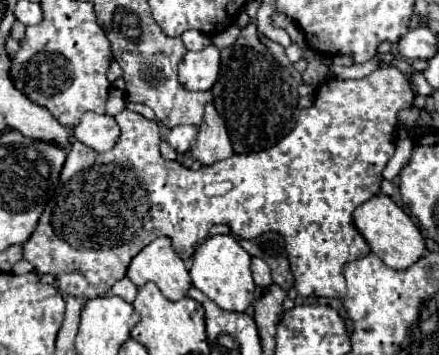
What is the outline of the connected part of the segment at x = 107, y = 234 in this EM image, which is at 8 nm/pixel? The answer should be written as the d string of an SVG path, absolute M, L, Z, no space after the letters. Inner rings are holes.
M388 65L388 67L380 67L376 69L374 73L370 73L368 77L364 79L328 79L324 81L318 91L316 91L316 99L314 99L314 105L308 107L308 109L302 109L300 115L298 115L298 121L296 121L296 127L280 141L276 143L274 147L270 149L264 149L264 151L256 151L256 153L242 153L242 155L232 155L230 159L224 159L224 161L218 161L210 167L202 167L198 171L192 171L192 169L186 169L182 167L180 163L176 161L166 161L162 159L160 151L158 151L158 143L160 143L160 129L158 129L158 123L156 121L150 121L138 113L132 113L128 109L120 111L116 115L116 123L120 127L120 137L116 141L116 145L106 151L106 153L96 153L96 151L90 151L90 147L82 145L82 143L72 143L70 151L68 151L68 157L66 157L66 163L64 163L64 169L60 173L60 187L56 187L54 191L54 197L50 199L50 203L46 205L40 221L38 221L38 227L36 231L32 233L32 237L24 243L24 259L30 261L36 269L36 273L50 273L56 277L58 281L58 287L66 293L66 295L74 295L76 299L92 299L94 295L104 295L112 289L112 285L116 281L120 281L124 275L126 275L126 269L128 269L128 263L132 261L134 255L138 255L148 243L152 243L156 237L170 237L172 239L172 247L174 251L186 261L188 257L194 255L196 251L196 245L198 241L206 239L208 237L208 231L210 227L216 223L216 225L228 225L232 229L232 233L236 233L240 239L256 239L260 237L262 233L280 233L286 241L286 251L288 251L288 261L290 261L290 269L292 269L292 275L294 275L294 287L296 291L302 295L302 297L310 297L310 295L316 295L316 297L346 297L346 279L344 279L344 265L348 261L356 261L360 257L366 257L370 253L370 247L366 243L366 239L360 235L360 231L356 229L354 225L354 209L362 203L366 203L368 199L372 199L374 195L380 193L380 183L382 183L382 171L388 163L388 159L394 155L394 129L398 127L398 113L402 109L408 109L414 105L414 91L412 91L412 85L410 81L394 67L394 65ZM206 191L226 191L224 195L214 195L214 197L206 197Z

